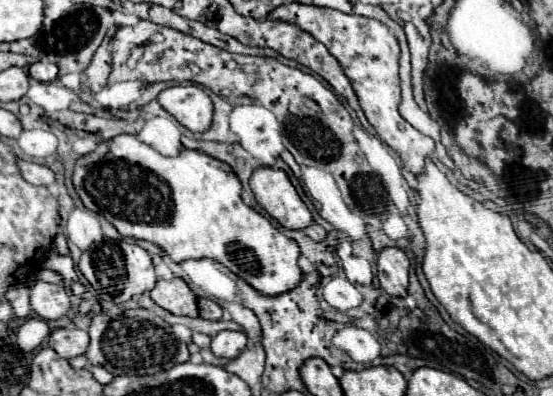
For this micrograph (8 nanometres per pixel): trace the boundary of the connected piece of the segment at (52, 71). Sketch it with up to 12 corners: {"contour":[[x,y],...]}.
{"contour":[[35,62],[29,76],[51,82],[59,70],[51,62]]}

